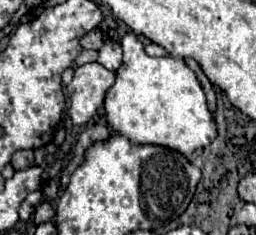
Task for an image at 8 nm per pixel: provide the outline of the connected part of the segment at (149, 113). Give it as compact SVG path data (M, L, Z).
M126 33L122 37L122 49L124 49L124 61L122 61L122 67L116 71L118 73L116 83L104 95L108 125L116 133L126 135L130 143L134 145L162 145L162 147L180 151L186 157L190 157L196 149L206 147L216 137L216 123L212 119L212 113L206 107L204 91L196 75L186 67L184 59L146 55L142 39L134 33Z

